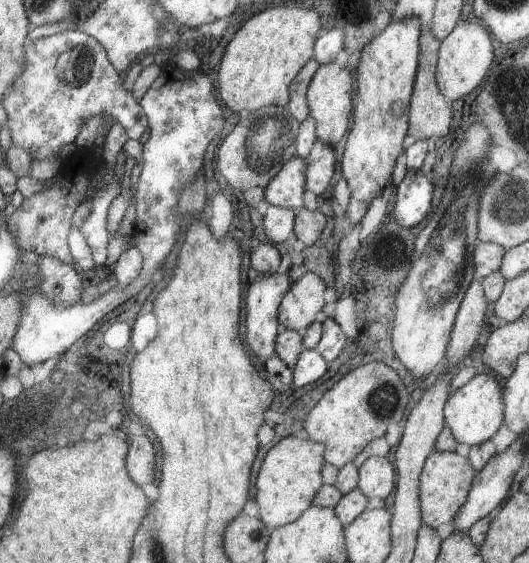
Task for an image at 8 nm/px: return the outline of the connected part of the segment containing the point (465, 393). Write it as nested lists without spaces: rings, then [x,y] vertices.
[[[485,374],[473,376],[467,384],[457,388],[445,402],[445,410],[443,410],[445,426],[451,432],[451,438],[455,440],[459,450],[465,452],[469,464],[473,466],[473,472],[479,472],[489,462],[489,458],[495,456],[493,444],[485,440],[491,440],[491,436],[499,432],[501,412],[505,412],[505,404],[501,404],[501,390],[497,382]]]

